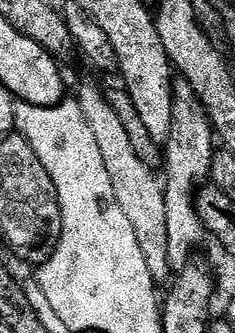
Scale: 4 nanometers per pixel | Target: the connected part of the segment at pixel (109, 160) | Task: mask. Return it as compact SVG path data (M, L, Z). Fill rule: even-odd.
M82 83L78 87L76 102L84 113L88 129L92 129L92 137L96 137L108 181L112 181L112 193L116 193L116 201L120 201L120 209L124 209L124 217L128 217L128 222L132 224L136 241L140 241L140 253L144 253L148 273L152 273L155 284L169 284L172 268L168 261L168 209L163 184L160 179L158 183L151 167L144 165L144 161L136 157L136 149L132 149L132 141L124 129L124 121L120 121L105 90L102 92L94 83Z

